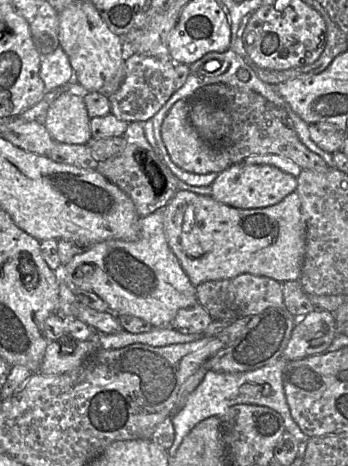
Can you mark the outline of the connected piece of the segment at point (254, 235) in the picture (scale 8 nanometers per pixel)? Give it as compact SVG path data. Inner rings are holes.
M178 190L162 211L168 245L196 287L207 281L225 280L245 273L269 277L280 283L300 278L306 251L306 223L296 191L270 207L238 209L211 196Z

